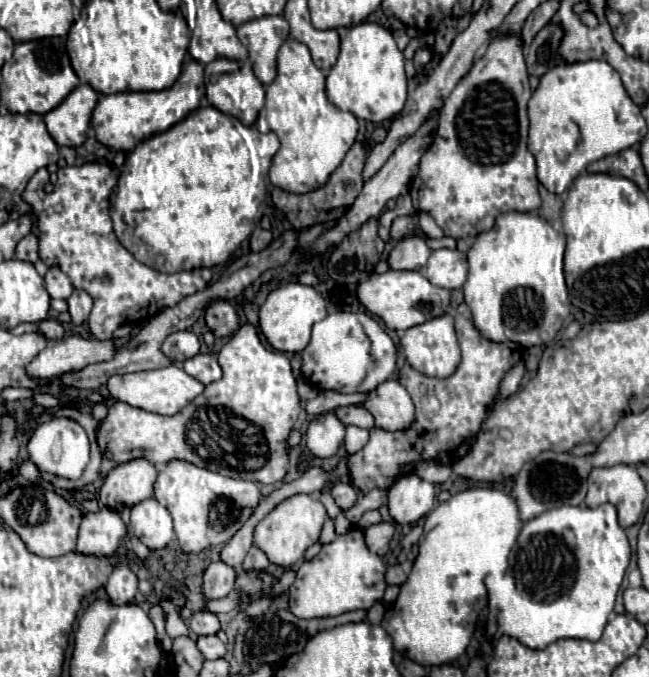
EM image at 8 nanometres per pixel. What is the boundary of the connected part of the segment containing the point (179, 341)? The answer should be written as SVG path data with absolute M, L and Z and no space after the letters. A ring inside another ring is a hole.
M173 332L171 336L167 336L167 340L161 346L163 354L167 354L167 358L171 358L171 362L185 362L187 358L193 358L195 354L201 352L201 340L189 332Z

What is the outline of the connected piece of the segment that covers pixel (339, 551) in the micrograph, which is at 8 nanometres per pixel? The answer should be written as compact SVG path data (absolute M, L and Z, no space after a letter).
M353 526L347 534L337 536L335 542L325 544L313 560L301 564L293 588L289 590L289 608L297 618L325 618L349 610L369 610L375 602L383 600L385 588L383 558L367 550L363 532Z

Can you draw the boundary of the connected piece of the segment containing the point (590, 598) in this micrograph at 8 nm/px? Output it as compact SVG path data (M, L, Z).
M601 504L597 508L581 506L559 506L545 510L533 520L523 524L523 530L511 548L509 566L503 576L487 576L485 586L488 594L488 620L485 635L496 641L507 635L517 638L529 648L545 648L559 638L583 638L599 640L613 612L617 590L623 582L625 570L631 560L631 548L625 530L617 522L615 506Z

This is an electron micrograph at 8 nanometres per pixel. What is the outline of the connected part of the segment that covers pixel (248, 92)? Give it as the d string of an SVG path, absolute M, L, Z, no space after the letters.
M213 60L205 66L205 96L211 106L217 110L223 110L223 114L231 114L233 118L239 118L245 126L251 126L257 120L259 110L265 102L265 90L263 84L255 78L251 70L251 62L235 62L235 60Z

